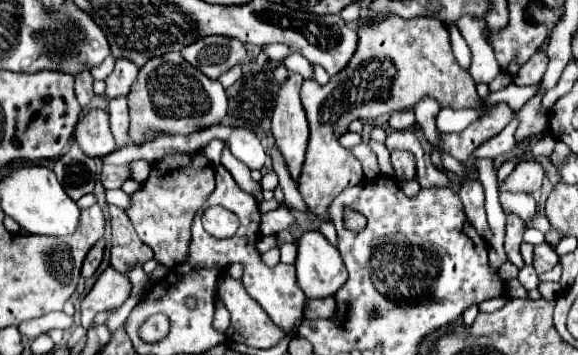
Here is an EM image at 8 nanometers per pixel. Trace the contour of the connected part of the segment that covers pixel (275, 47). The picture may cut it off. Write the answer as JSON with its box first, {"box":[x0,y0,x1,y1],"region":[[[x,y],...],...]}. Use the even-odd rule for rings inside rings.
{"box":[262,43,292,61],"region":[[[274,43],[262,46],[263,51],[268,55],[270,60],[278,61],[288,57],[292,51],[288,51],[288,47],[281,43]]]}

